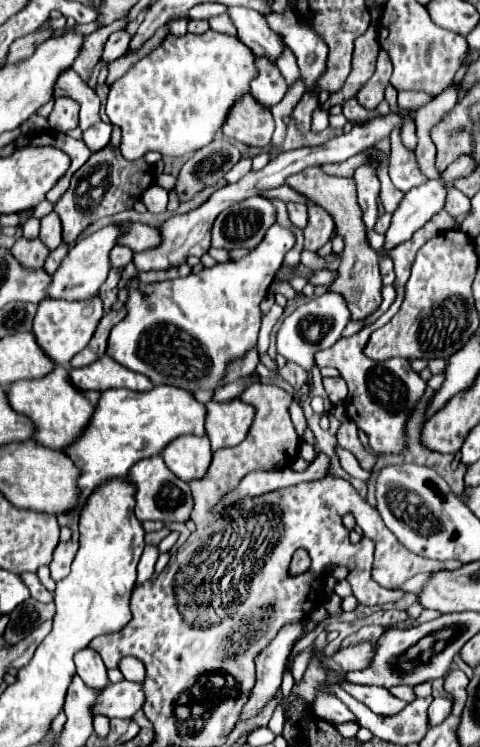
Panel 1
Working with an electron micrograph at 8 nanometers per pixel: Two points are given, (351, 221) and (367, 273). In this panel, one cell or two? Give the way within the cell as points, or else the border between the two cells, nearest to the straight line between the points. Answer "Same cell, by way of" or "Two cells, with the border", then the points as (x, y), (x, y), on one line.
Same cell, by way of (357, 247)

